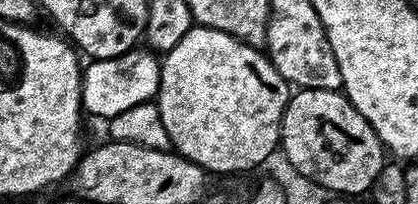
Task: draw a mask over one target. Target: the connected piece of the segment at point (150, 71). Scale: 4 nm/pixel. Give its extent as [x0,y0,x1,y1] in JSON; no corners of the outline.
[81,48,160,120]

